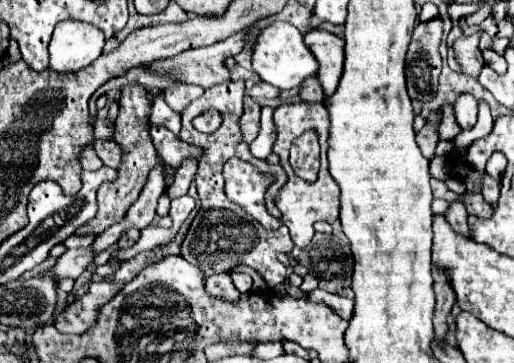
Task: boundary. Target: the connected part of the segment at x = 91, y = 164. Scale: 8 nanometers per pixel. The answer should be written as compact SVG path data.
M88 143L86 145L86 151L80 151L80 165L82 169L95 171L103 166L102 161L96 155L96 151L94 151L94 145L92 143Z

